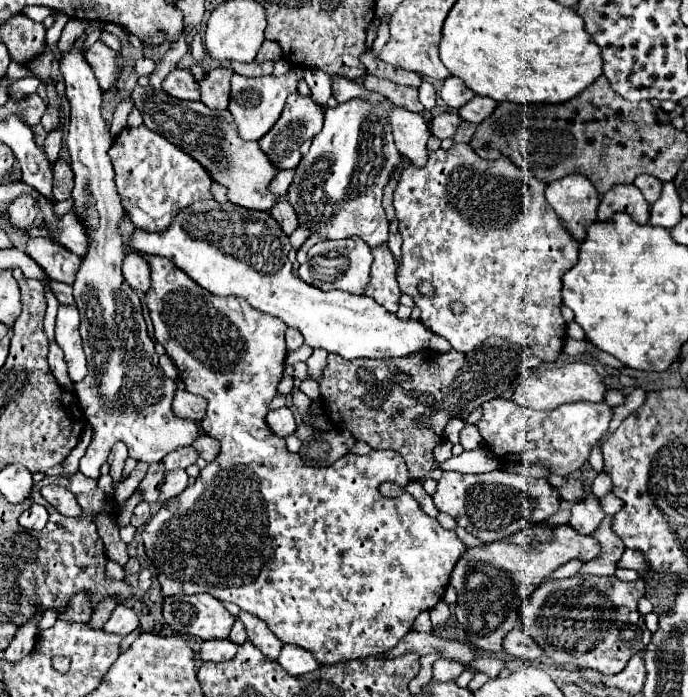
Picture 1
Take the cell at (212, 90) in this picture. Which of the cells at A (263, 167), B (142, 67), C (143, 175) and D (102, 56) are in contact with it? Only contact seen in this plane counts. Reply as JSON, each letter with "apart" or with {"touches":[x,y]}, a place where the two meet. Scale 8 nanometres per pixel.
{"A":{"touches":[212,108]},"B":"apart","C":"apart","D":"apart"}

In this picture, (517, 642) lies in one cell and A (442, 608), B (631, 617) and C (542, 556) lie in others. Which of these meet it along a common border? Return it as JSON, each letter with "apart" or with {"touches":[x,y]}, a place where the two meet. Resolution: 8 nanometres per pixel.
{"A":"apart","B":{"touches":[532,638]},"C":{"touches":[506,636]}}

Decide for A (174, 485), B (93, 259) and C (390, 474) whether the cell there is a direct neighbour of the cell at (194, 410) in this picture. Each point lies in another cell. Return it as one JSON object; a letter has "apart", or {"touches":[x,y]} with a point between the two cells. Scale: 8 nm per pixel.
{"A":"apart","B":{"touches":[177,414]},"C":{"touches":[201,396]}}

